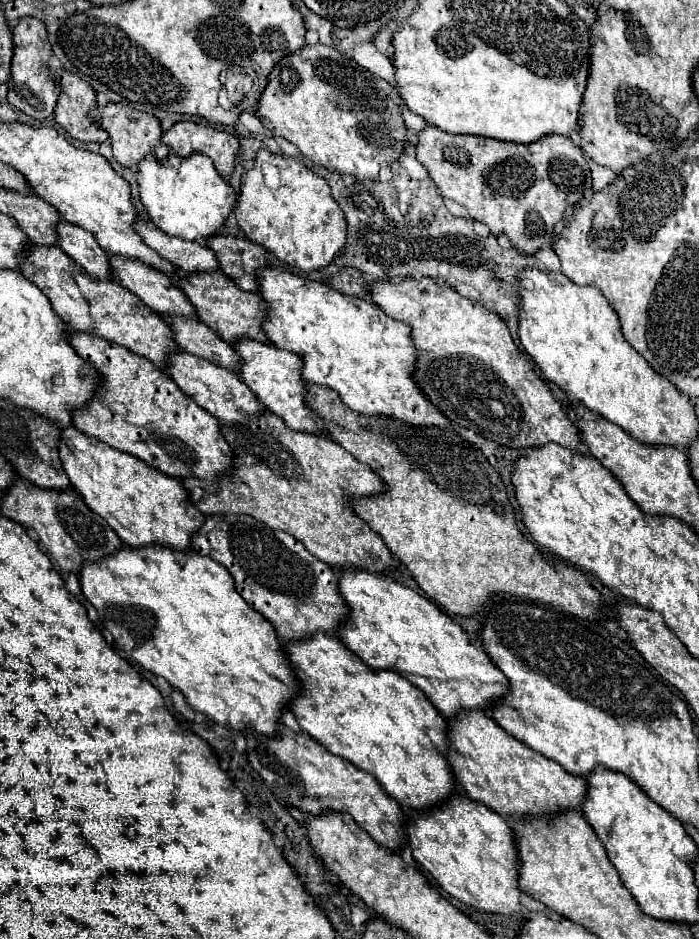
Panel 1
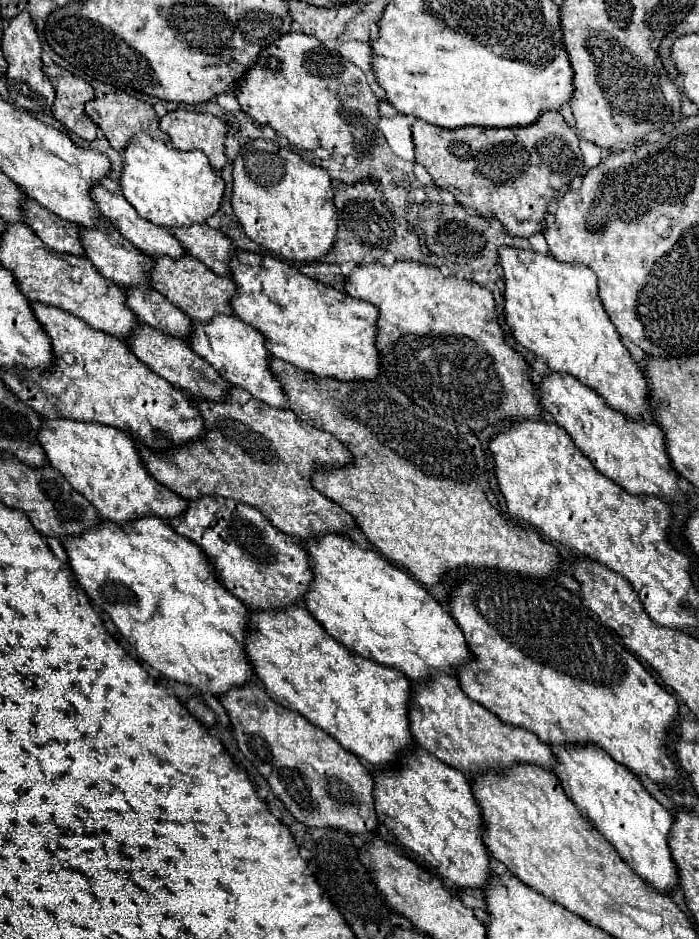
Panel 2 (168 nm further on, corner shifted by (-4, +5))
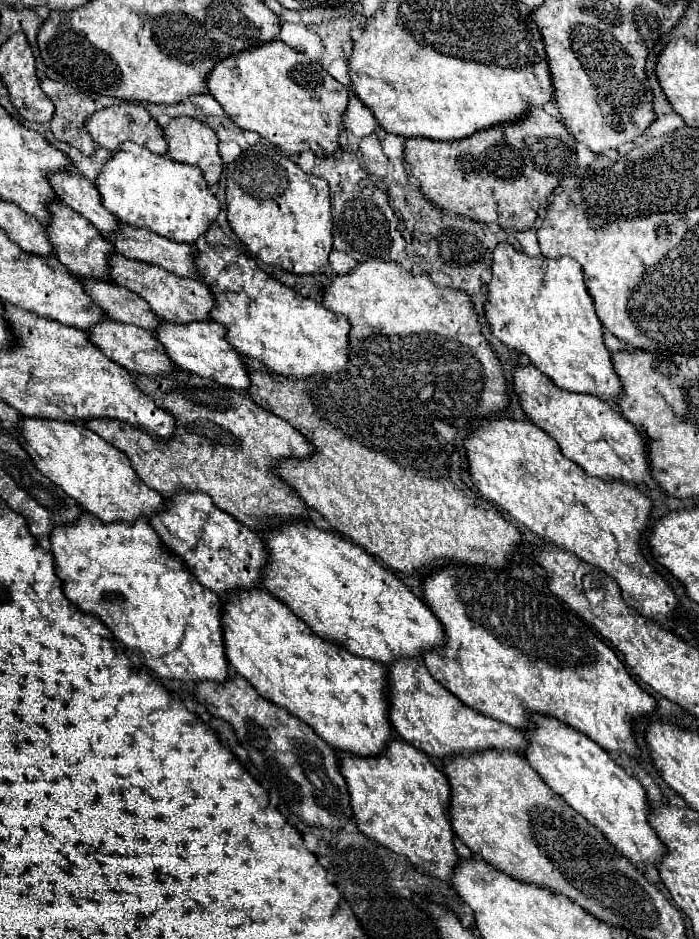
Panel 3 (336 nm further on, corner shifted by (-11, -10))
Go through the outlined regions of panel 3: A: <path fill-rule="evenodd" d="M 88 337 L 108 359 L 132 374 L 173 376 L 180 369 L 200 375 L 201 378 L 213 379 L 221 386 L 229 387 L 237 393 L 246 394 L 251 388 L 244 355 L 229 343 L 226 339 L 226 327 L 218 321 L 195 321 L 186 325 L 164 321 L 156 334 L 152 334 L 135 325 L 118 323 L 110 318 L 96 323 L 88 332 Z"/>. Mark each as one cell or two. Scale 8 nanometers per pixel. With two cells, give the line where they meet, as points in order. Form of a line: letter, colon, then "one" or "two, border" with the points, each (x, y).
A: two, border (155, 334), (154, 336), (164, 347), (165, 352), (179, 368)

